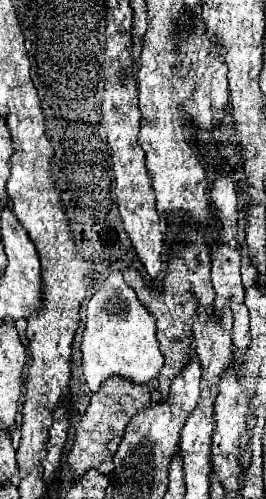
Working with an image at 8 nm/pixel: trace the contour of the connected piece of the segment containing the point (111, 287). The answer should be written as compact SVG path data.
M112 271L100 289L88 301L88 319L82 339L82 369L92 393L98 391L104 379L120 375L134 383L148 383L158 377L164 357L158 347L154 317L136 297L134 289L122 279L122 271Z

